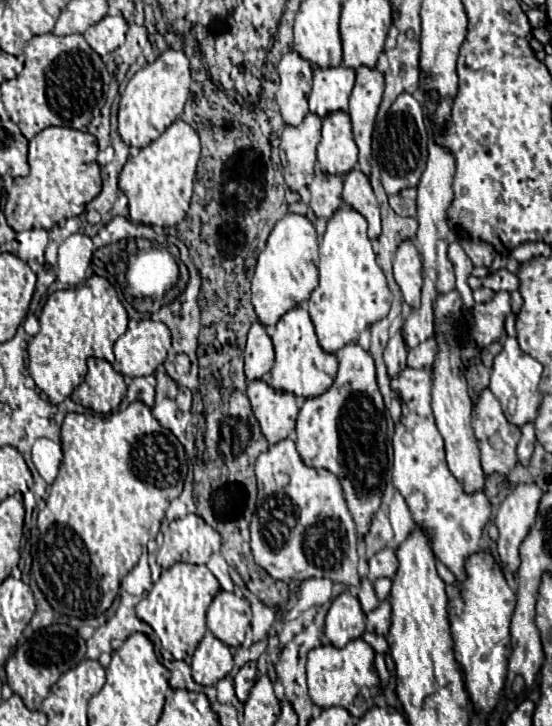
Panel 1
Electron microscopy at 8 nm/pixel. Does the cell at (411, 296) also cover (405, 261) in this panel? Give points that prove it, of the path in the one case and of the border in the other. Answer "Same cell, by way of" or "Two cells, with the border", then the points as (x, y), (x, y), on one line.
Same cell, by way of (406, 279)

